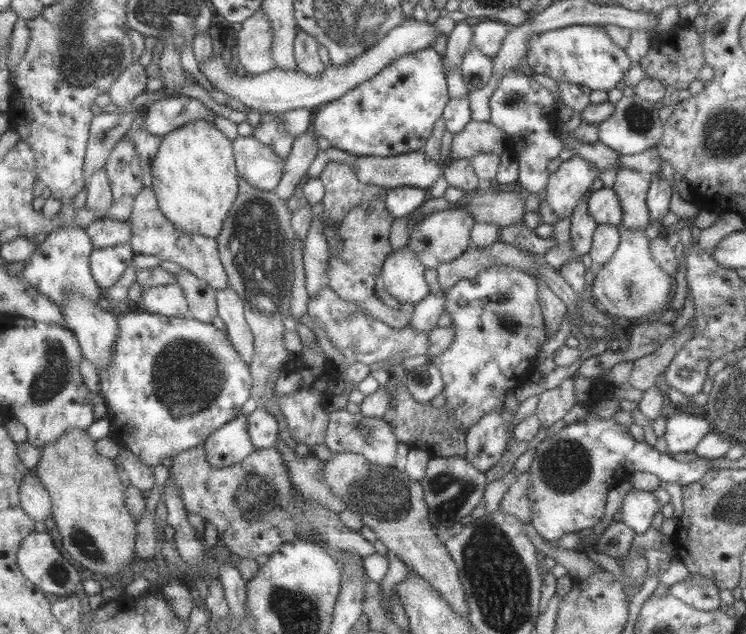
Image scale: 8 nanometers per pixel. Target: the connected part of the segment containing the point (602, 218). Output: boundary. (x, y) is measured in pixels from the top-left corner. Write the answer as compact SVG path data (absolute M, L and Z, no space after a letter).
M602 187L592 191L587 201L588 215L597 225L618 227L621 220L621 206L612 188Z

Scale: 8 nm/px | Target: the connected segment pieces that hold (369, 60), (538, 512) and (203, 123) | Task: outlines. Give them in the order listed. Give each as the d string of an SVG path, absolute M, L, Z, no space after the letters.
M413 17L408 18L403 24L391 30L385 38L382 38L379 44L371 47L357 59L344 65L331 64L319 76L311 76L299 68L287 70L279 67L258 75L239 76L239 74L235 75L229 68L229 64L218 56L199 62L199 70L205 74L216 90L228 94L231 98L238 98L242 104L246 104L258 112L283 113L296 108L318 110L329 102L343 98L360 84L371 80L394 60L429 48L435 35L436 37L445 35L440 32L435 23L431 25L427 21L417 21Z
M587 413L583 420L566 424L551 437L543 439L535 448L535 456L530 463L528 493L530 500L530 524L541 538L557 540L568 532L577 533L583 528L591 528L603 516L607 492L631 476L634 472L653 473L662 482L674 482L681 487L699 480L711 469L710 459L695 457L689 462L675 461L669 454L661 453L647 445L645 441L635 441L629 431L615 419L601 420L595 414Z
M196 120L163 138L159 155L153 160L154 190L161 211L179 230L189 234L202 234L209 238L218 239L221 236L231 210L238 200L240 190L241 177L236 164L233 141L229 140L210 120Z

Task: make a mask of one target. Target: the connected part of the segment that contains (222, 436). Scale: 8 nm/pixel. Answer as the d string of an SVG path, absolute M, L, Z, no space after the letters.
M247 416L235 418L218 428L206 440L208 460L217 468L225 468L242 463L256 451L251 440Z

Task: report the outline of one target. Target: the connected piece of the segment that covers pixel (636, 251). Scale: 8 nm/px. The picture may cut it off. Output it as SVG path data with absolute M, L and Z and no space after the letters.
M618 227L619 242L615 252L605 264L595 268L595 279L591 286L592 296L601 304L602 310L614 318L651 320L670 307L674 293L674 278L665 274L655 264L649 238L643 229L632 231Z

